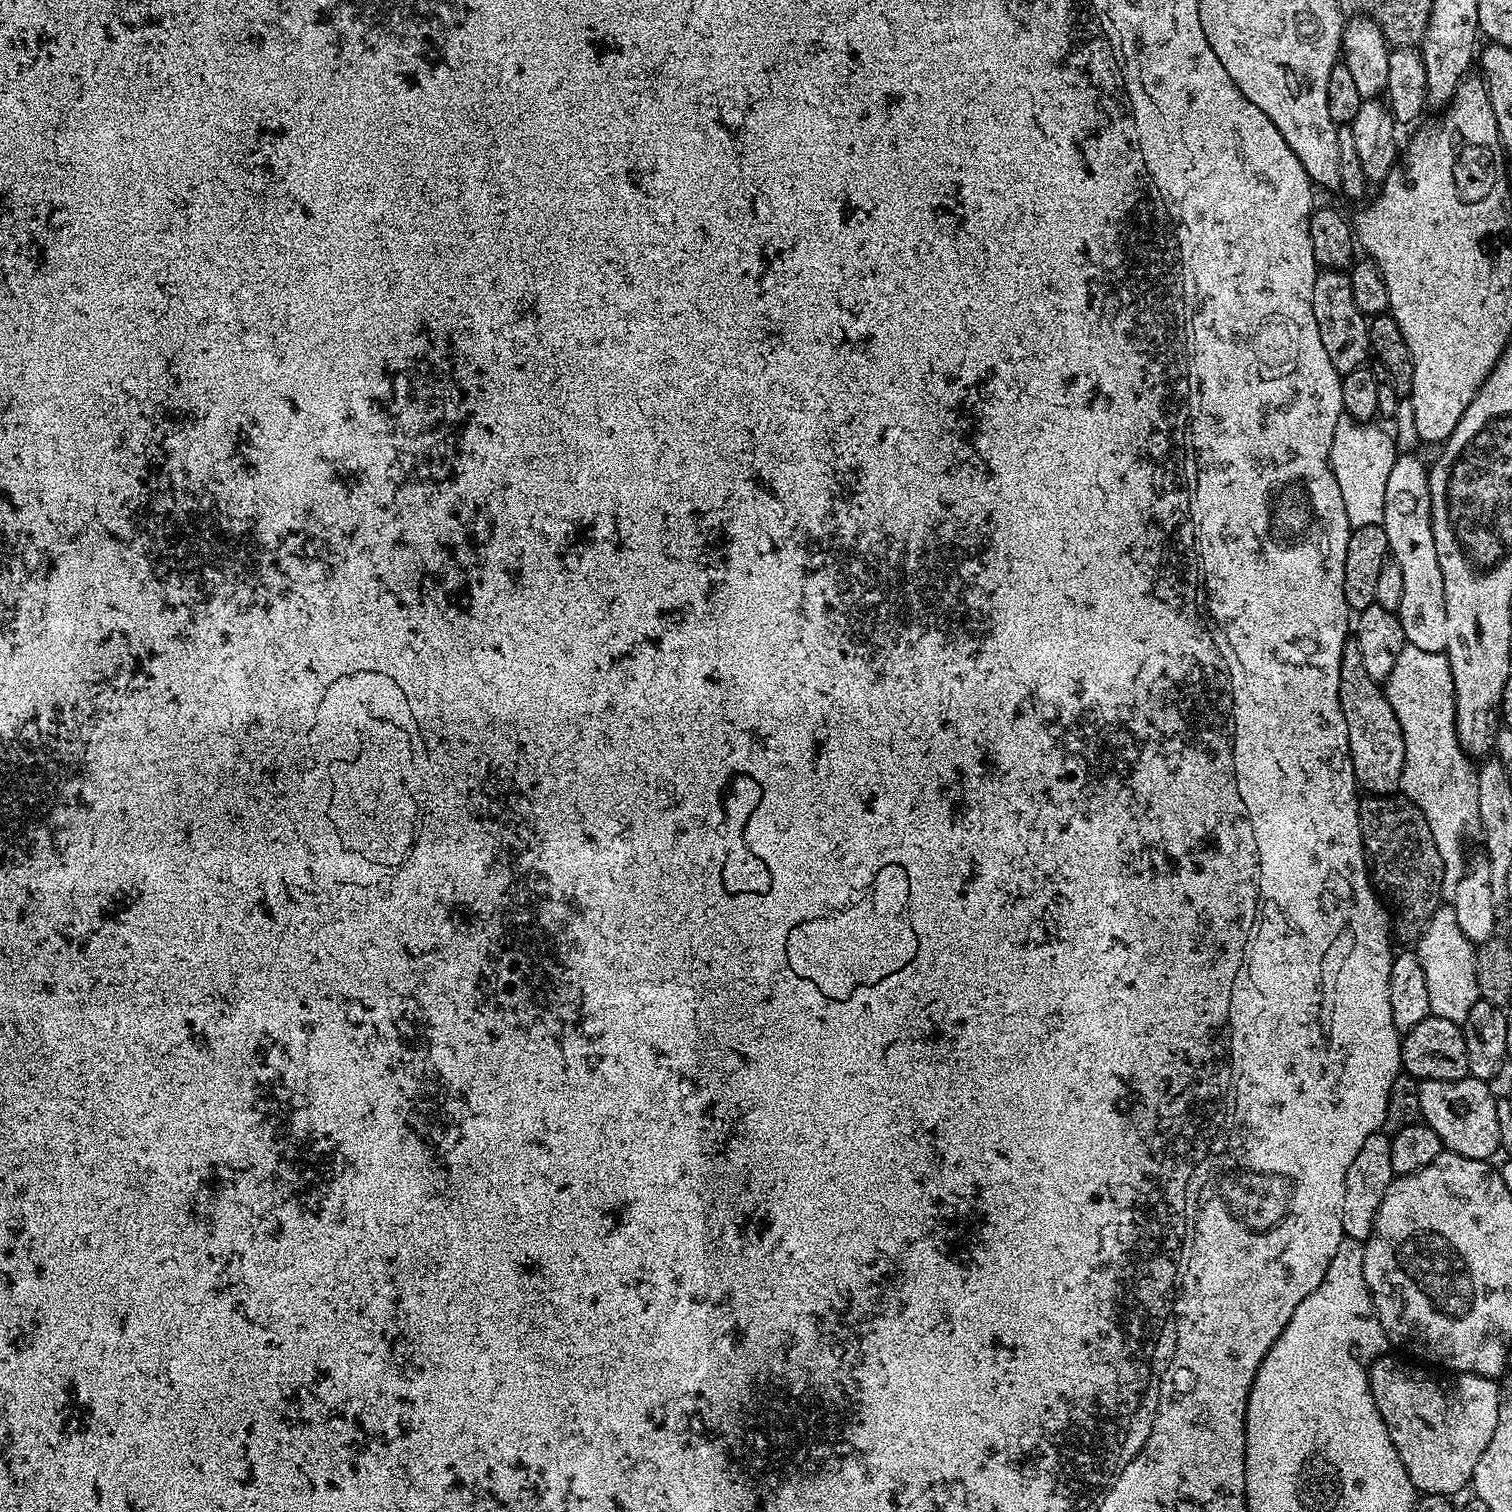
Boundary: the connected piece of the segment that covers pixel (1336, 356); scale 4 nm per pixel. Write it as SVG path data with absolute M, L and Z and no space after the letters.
M1320 270L1314 278L1314 322L1318 322L1318 334L1322 337L1322 347L1330 357L1330 363L1338 373L1346 373L1355 368L1365 367L1370 356L1368 343L1368 320L1358 310L1354 294L1350 290L1350 278L1344 270Z

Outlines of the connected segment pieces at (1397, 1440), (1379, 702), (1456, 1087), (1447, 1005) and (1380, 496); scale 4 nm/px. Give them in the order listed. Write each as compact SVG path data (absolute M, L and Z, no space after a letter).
M1392 1355L1378 1357L1368 1370L1372 1397L1386 1422L1392 1445L1398 1450L1398 1458L1402 1458L1402 1466L1406 1466L1406 1474L1417 1493L1455 1497L1455 1492L1471 1485L1474 1466L1478 1466L1482 1450L1486 1450L1486 1446L1490 1446L1490 1438L1494 1438L1494 1430L1498 1426L1501 1385L1496 1385L1497 1381L1491 1376L1475 1376L1472 1372L1448 1374L1445 1380L1439 1380Z
M1349 638L1344 643L1342 662L1338 674L1338 698L1342 714L1346 718L1346 734L1350 742L1350 758L1354 774L1359 774L1368 788L1385 791L1393 795L1401 787L1402 766L1406 758L1406 746L1402 738L1402 726L1390 706L1383 687L1366 674L1362 666L1362 654L1358 651L1358 642Z
M1467 1075L1462 1080L1419 1081L1418 1099L1421 1103L1423 1123L1438 1134L1445 1149L1475 1160L1493 1159L1500 1146L1498 1134L1497 1093L1491 1092L1489 1081L1476 1080Z
M1442 904L1436 908L1434 914L1421 928L1416 943L1418 943L1416 953L1426 974L1430 1014L1463 1025L1470 1008L1480 1000L1480 991L1474 946L1462 934L1457 915L1450 904Z
M1341 418L1338 426L1334 426L1334 442L1330 442L1330 466L1334 478L1338 482L1338 490L1342 490L1342 506L1346 506L1346 518L1352 528L1374 526L1384 523L1384 507L1386 506L1386 481L1390 479L1390 470L1394 470L1394 462L1398 455L1395 439L1379 428L1379 423L1365 422Z

